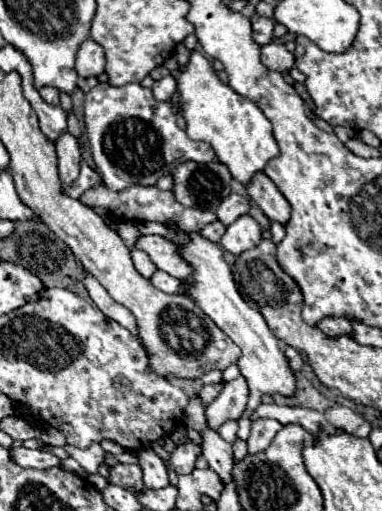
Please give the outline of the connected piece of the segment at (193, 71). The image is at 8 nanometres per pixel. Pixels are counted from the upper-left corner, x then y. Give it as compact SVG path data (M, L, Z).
M190 51L190 59L180 69L176 83L182 115L188 123L188 137L210 143L214 147L216 159L228 165L232 177L242 185L246 185L254 173L262 171L268 159L280 153L272 135L272 125L258 109L258 105L238 95L230 85L222 83L210 61L200 51Z

